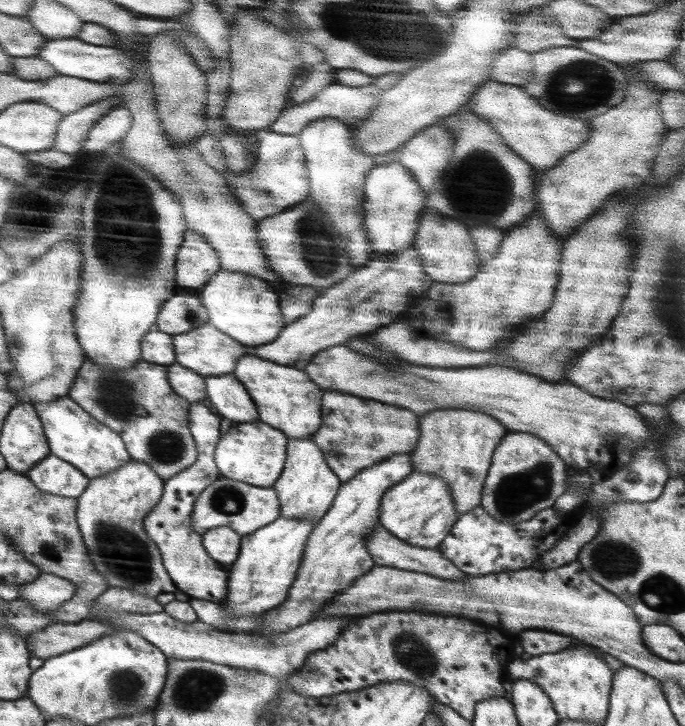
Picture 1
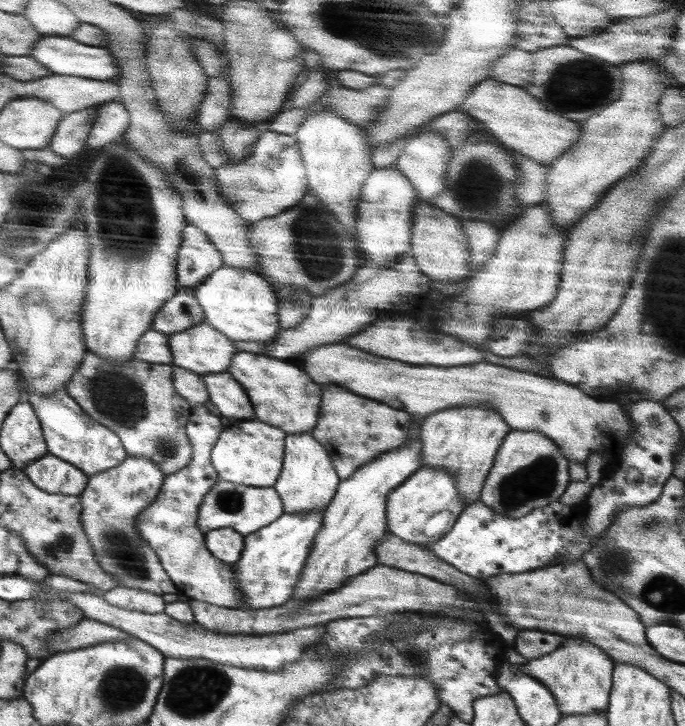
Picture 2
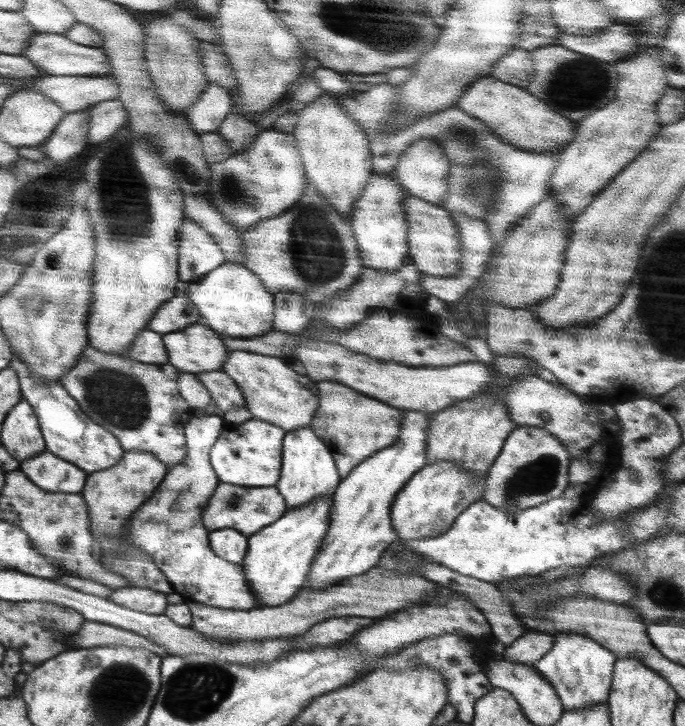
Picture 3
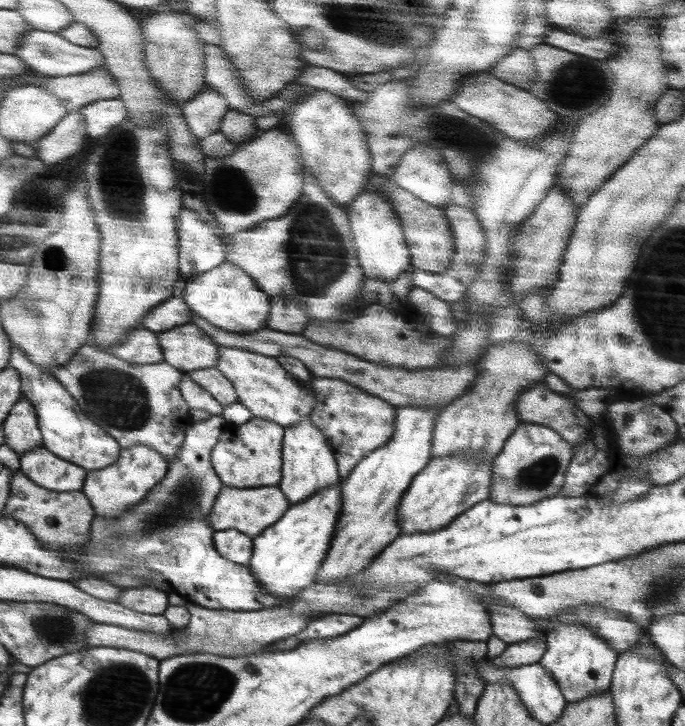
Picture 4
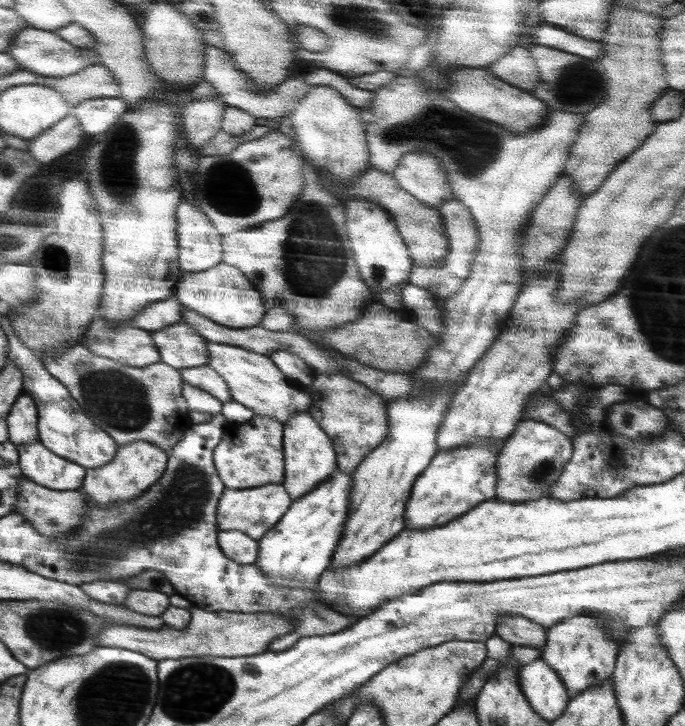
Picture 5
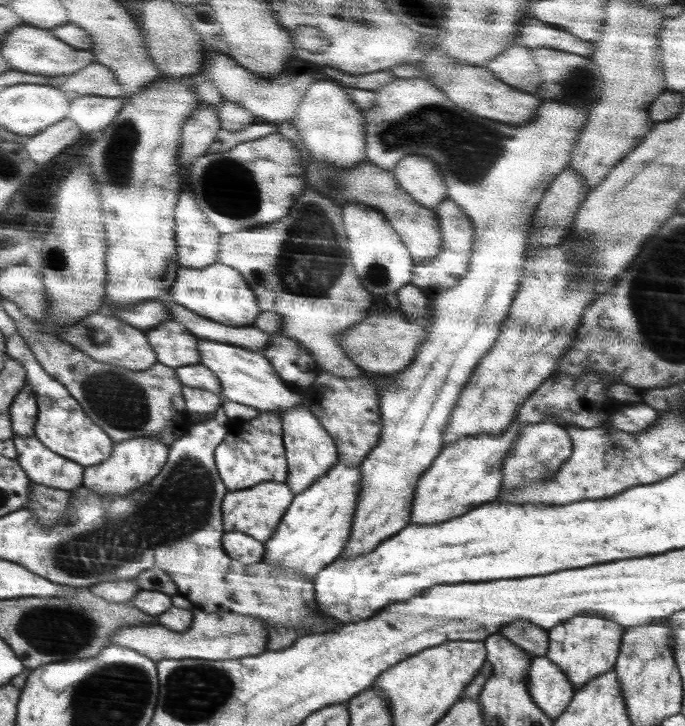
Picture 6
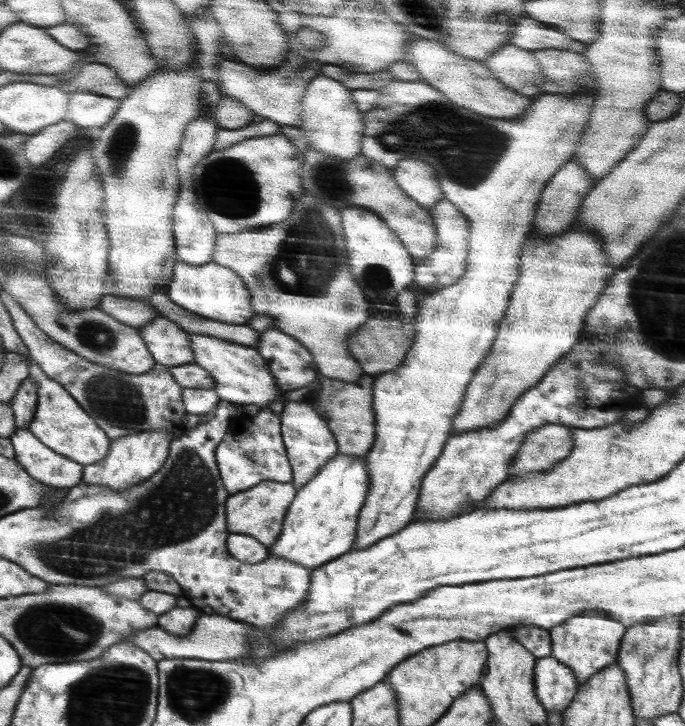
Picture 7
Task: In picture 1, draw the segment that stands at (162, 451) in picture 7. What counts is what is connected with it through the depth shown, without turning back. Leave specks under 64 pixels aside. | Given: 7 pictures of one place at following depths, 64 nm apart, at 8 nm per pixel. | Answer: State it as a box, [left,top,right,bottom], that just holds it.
[79,460,179,597]

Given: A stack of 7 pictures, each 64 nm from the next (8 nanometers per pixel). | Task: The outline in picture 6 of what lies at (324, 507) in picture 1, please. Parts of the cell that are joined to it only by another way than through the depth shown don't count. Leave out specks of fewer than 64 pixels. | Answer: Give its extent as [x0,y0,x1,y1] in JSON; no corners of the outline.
[280,405,340,497]

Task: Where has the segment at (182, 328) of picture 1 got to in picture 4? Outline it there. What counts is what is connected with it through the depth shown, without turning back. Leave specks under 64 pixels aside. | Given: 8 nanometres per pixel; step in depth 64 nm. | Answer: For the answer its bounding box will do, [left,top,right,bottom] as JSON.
[143,294,194,333]

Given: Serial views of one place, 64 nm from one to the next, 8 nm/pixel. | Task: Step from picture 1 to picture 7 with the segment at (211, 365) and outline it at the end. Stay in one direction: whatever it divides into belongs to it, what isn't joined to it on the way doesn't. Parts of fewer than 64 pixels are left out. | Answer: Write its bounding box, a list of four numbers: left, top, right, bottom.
[140,314,194,367]

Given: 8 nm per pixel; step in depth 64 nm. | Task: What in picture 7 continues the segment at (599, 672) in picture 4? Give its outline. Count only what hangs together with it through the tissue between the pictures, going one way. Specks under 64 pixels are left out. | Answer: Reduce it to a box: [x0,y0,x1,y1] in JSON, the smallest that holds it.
[549,612,628,684]

